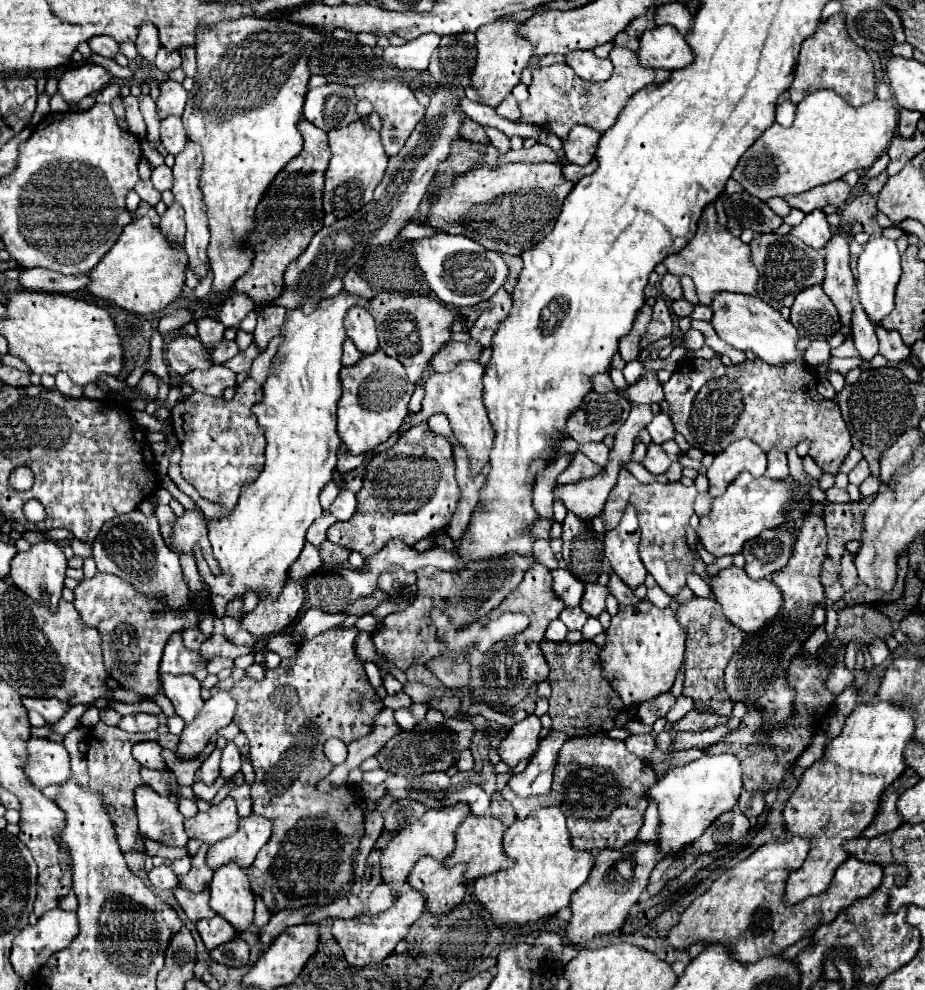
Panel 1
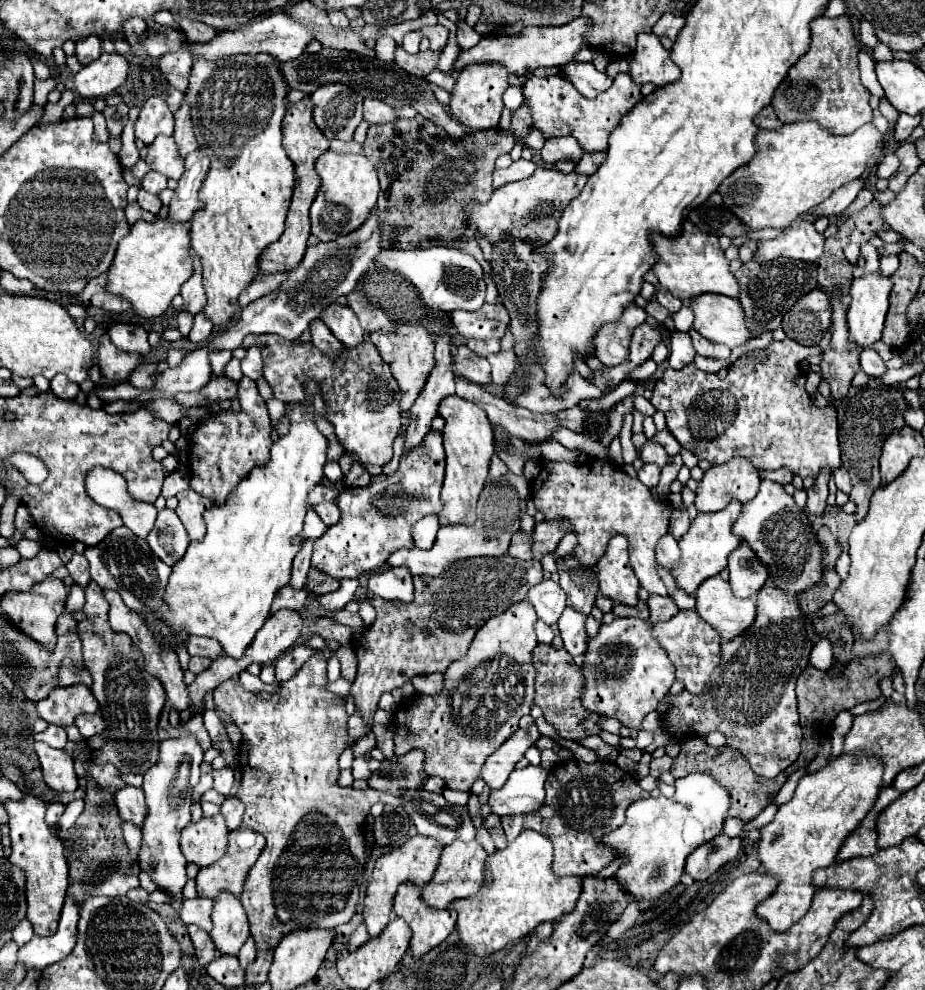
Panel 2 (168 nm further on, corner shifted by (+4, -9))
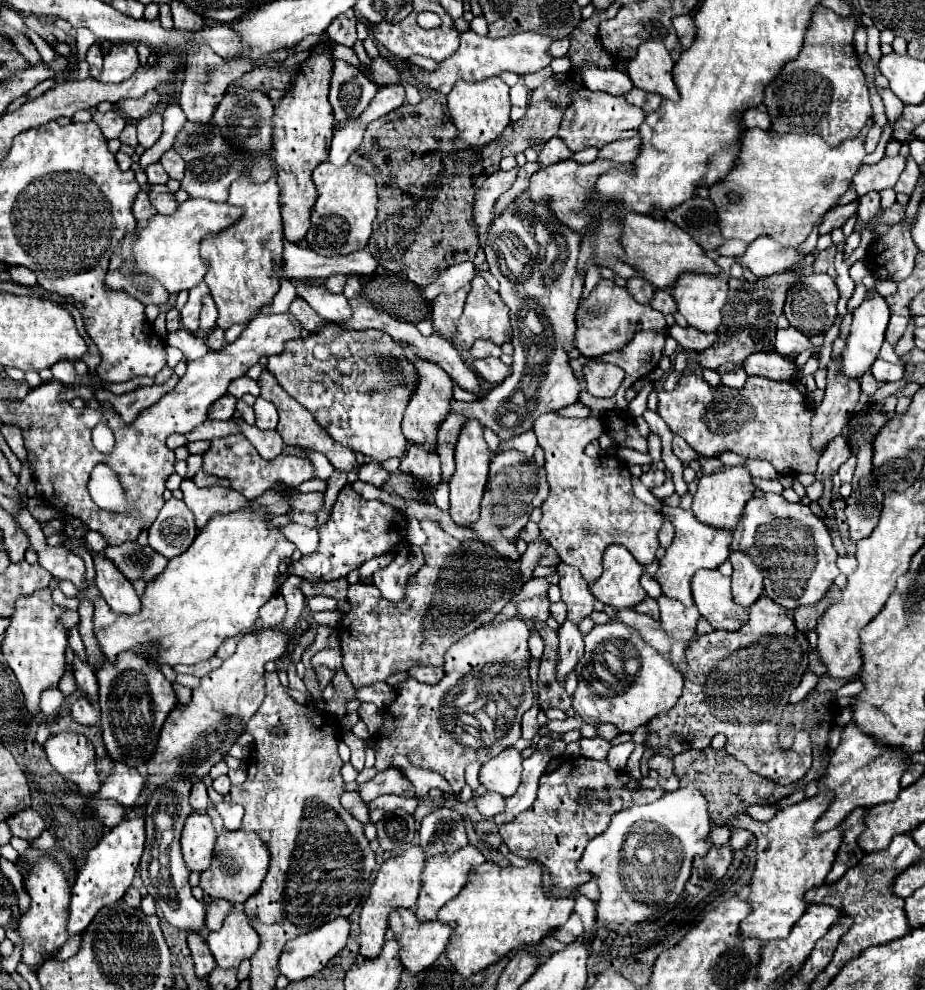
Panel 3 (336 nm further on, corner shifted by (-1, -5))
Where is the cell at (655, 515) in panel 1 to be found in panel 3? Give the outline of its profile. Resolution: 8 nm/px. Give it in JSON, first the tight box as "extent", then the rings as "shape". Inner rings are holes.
{"extent":[534,413,664,583],"shape":[[[544,413],[534,421],[534,433],[538,437],[538,445],[546,453],[546,473],[550,483],[550,495],[542,505],[542,521],[538,523],[540,535],[548,541],[548,545],[556,549],[562,563],[574,565],[576,569],[580,569],[582,577],[588,583],[600,577],[602,553],[612,543],[624,545],[636,557],[640,565],[650,563],[660,545],[658,531],[664,521],[662,515],[654,513],[648,505],[644,505],[634,495],[632,483],[630,483],[630,471],[622,461],[618,461],[612,455],[602,455],[592,459],[584,453],[584,447],[605,432],[606,428],[602,427],[598,413],[590,413],[586,419],[564,419],[564,417],[558,417],[556,413]]]}

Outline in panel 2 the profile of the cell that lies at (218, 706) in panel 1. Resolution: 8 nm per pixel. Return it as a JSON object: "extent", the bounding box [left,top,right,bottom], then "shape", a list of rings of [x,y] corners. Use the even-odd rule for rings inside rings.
{"extent":[139,733,203,905],"shape":[[[191,733],[177,739],[167,739],[159,747],[157,765],[143,775],[143,793],[149,807],[149,815],[143,823],[143,849],[139,853],[139,867],[147,871],[157,887],[175,897],[175,905],[181,903],[181,889],[187,881],[185,857],[179,849],[181,829],[191,821],[191,797],[189,793],[199,781],[199,765],[203,761],[203,749],[199,739]]]}

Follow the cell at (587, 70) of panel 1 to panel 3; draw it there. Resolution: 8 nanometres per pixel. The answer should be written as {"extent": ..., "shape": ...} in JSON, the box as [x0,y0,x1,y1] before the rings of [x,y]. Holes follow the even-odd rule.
{"extent":[582,67,634,97],"shape":[[[586,67],[582,69],[582,81],[590,91],[610,93],[614,97],[626,95],[634,85],[624,71],[618,69],[600,69],[600,67]]]}

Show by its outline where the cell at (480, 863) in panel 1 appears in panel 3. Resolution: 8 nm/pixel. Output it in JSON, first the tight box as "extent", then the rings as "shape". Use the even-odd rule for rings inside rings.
{"extent":[414,845,484,921],"shape":[[[466,845],[462,849],[458,849],[456,853],[452,855],[434,855],[434,857],[428,857],[426,859],[426,865],[424,865],[424,873],[422,873],[422,889],[420,889],[420,897],[418,897],[418,903],[414,907],[414,915],[418,917],[418,921],[434,921],[436,919],[436,913],[438,909],[454,899],[462,887],[466,885],[466,879],[468,879],[468,873],[472,871],[472,867],[484,863],[484,855],[472,847],[472,845]]]}

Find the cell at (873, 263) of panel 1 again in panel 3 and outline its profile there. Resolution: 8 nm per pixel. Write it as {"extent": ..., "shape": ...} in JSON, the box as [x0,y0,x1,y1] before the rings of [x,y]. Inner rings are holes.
{"extent":[842,295,890,379],"shape":[[[882,295],[864,299],[854,311],[846,349],[842,353],[842,373],[850,379],[860,379],[878,357],[880,345],[884,343],[884,331],[888,325],[890,309]]]}

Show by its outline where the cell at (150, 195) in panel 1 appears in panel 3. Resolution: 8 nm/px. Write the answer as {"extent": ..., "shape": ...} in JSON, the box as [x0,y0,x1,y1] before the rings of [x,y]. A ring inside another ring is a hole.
{"extent":[150,191,178,215],"shape":[[[150,191],[150,203],[154,205],[154,209],[160,215],[170,215],[170,213],[174,213],[178,209],[178,201],[170,193],[152,193]]]}

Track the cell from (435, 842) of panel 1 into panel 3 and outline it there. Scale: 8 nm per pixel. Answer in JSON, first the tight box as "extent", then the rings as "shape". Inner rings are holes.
{"extent":[360,847,426,959],"shape":[[[410,847],[402,855],[382,863],[382,867],[376,875],[376,881],[370,889],[370,895],[364,901],[362,913],[360,913],[360,931],[362,931],[362,935],[360,935],[360,957],[362,959],[374,959],[382,951],[382,945],[386,941],[388,915],[394,909],[402,909],[402,907],[412,909],[416,905],[416,899],[418,899],[418,893],[422,887],[420,875],[424,869],[424,861],[426,861],[424,851],[420,847]]]}

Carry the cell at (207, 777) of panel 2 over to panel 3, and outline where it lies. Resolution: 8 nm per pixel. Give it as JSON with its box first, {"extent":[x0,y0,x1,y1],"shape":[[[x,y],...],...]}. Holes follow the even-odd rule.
{"extent":[190,781,210,811],"shape":[[[202,781],[194,783],[192,785],[192,791],[190,791],[190,805],[194,811],[202,811],[210,805],[210,799],[208,799],[208,793],[206,793],[206,785]]]}

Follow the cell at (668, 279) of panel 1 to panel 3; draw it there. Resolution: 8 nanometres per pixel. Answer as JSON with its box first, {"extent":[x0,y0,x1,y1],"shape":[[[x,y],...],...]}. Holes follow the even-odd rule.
{"extent":[650,289,678,315],"shape":[[[656,289],[652,301],[650,301],[650,307],[652,309],[658,309],[662,315],[668,315],[668,313],[676,313],[678,307],[674,303],[674,299],[670,297],[670,291],[668,289]]]}

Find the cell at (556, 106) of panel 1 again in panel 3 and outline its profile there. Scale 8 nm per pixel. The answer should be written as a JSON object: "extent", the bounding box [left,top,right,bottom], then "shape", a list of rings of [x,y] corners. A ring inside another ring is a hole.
{"extent":[558,89,644,153],"shape":[[[578,89],[572,95],[572,105],[564,111],[564,121],[560,125],[558,137],[566,141],[566,147],[576,153],[586,147],[596,147],[602,149],[608,143],[620,141],[620,139],[630,139],[638,135],[638,125],[644,121],[644,113],[638,107],[632,107],[624,101],[624,97],[612,97],[608,93],[600,91],[588,91],[588,89]]]}

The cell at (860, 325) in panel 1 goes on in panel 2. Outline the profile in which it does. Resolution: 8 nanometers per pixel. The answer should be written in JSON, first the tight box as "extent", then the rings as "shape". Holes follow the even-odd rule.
{"extent":[861,349,885,377],"shape":[[[861,349],[861,369],[869,375],[869,377],[879,377],[885,373],[885,363],[883,359],[877,355],[877,351],[869,349]]]}

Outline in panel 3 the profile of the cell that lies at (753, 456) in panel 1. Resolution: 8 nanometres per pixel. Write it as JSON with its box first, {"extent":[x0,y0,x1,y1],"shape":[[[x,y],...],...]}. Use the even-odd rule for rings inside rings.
{"extent":[692,467,754,531],"shape":[[[732,467],[732,469],[720,471],[720,473],[702,475],[698,481],[698,491],[694,495],[692,513],[694,513],[694,517],[698,517],[698,521],[706,521],[706,525],[710,525],[714,529],[734,531],[738,525],[738,519],[742,515],[742,509],[752,499],[752,495],[754,495],[752,475],[744,467]]]}

